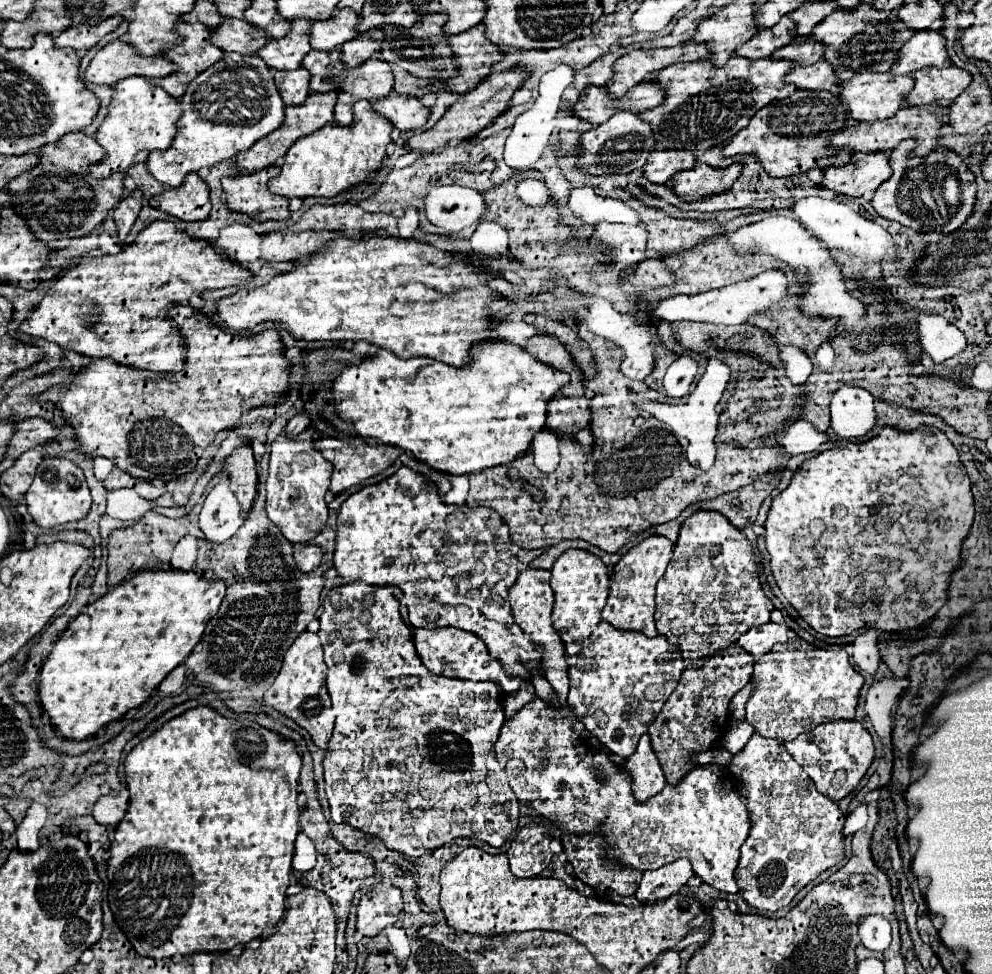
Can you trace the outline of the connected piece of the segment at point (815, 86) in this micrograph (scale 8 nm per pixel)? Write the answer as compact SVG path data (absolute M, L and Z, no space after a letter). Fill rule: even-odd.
M823 58L807 68L803 68L803 64L795 64L791 72L785 76L785 80L805 90L829 90L833 94L839 94L841 88L831 64L827 64L827 60Z

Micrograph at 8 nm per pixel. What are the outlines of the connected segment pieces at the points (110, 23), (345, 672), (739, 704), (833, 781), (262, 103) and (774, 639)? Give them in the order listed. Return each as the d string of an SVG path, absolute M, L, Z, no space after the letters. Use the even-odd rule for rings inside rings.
M113 16L107 18L95 26L89 24L81 24L81 26L69 26L67 30L63 30L61 34L53 36L53 44L57 48L75 48L75 50L89 50L91 46L95 46L105 34L109 34L111 30L115 30L121 24L123 16Z
M355 580L355 584L341 584L341 586L335 586L335 588L331 588L329 590L329 594L325 596L325 600L323 600L323 614L319 616L319 622L321 622L321 628L319 628L319 638L321 638L321 644L323 644L323 652L325 652L325 664L327 664L327 690L329 690L329 700L331 700L331 710L333 710L333 714L335 714L335 722L333 722L333 736L331 736L331 740L329 740L329 748L327 748L327 752L325 752L325 760L323 760L323 768L325 768L325 792L327 792L327 798L329 798L329 806L331 806L331 820L333 822L347 822L347 824L351 824L353 828L359 828L359 830L365 830L365 832L369 832L369 834L373 834L373 836L379 836L383 842L385 842L385 846L387 848L391 848L391 850L397 850L397 852L401 852L401 854L407 854L407 856L421 856L425 850L435 850L435 848L439 848L439 846L443 846L443 844L451 844L451 840L453 838L457 838L457 836L467 836L467 838L479 838L479 840L485 840L487 844L491 844L491 846L495 846L495 848L499 848L515 830L517 830L517 822L519 822L519 802L517 802L517 798L513 796L513 792L511 792L511 788L509 788L509 784L507 784L507 776L505 776L505 770L497 764L497 760L495 760L495 750L493 750L493 744L495 744L495 740L497 740L497 736L499 736L499 728L501 728L501 724L503 724L503 720L505 720L505 710L503 710L503 704L501 704L501 696L499 696L499 692L501 694L501 690L505 690L505 694L501 694L505 696L509 694L509 692L513 692L513 690L517 690L519 688L519 682L517 682L517 678L521 678L521 676L511 676L509 674L509 668L507 666L511 666L511 662L519 662L517 658L511 658L509 656L509 660L501 660L501 658L495 658L495 660L499 660L501 662L501 666L503 666L503 670L501 670L501 678L499 678L499 684L495 686L495 682L478 682L478 681L491 681L491 680L465 680L465 678L449 678L449 676L441 676L441 674L435 674L435 672L429 672L423 664L421 664L421 658L419 658L419 654L417 654L417 650L415 650L415 644L413 644L413 628L411 626L407 626L405 622L403 622L403 618L401 618L401 612L399 612L399 600L395 598L395 588L391 588L391 586L387 586L387 588L375 588L373 584L359 584L359 580Z
M739 692L733 700L731 700L731 716L733 720L741 722L745 718L745 700L749 700L749 692Z
M835 720L819 724L811 732L799 734L795 740L785 742L785 748L805 768L809 778L817 784L819 792L833 800L841 800L853 792L875 758L873 738L857 720Z
M225 52L221 60L217 60L211 68L203 70L179 98L183 104L183 116L177 120L177 134L167 150L155 150L147 156L145 168L155 176L161 184L169 188L177 188L189 172L197 172L203 166L213 166L221 160L233 158L237 152L249 150L259 138L267 136L283 122L283 100L273 84L273 72L263 64L259 56L239 56L237 52Z
M767 622L759 628L751 628L751 632L745 632L739 638L739 646L751 652L755 658L769 652L777 642L787 642L787 626L775 622Z

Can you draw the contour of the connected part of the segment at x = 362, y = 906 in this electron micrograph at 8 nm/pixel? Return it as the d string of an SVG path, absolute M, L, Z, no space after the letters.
M379 882L359 902L357 932L363 936L377 936L379 930L397 922L401 910L401 890L393 884Z

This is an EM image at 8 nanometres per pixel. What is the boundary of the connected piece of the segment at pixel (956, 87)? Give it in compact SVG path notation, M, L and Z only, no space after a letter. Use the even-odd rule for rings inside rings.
M953 64L943 68L921 68L911 76L915 76L915 88L907 96L909 106L933 104L935 100L951 102L971 84L971 74Z

